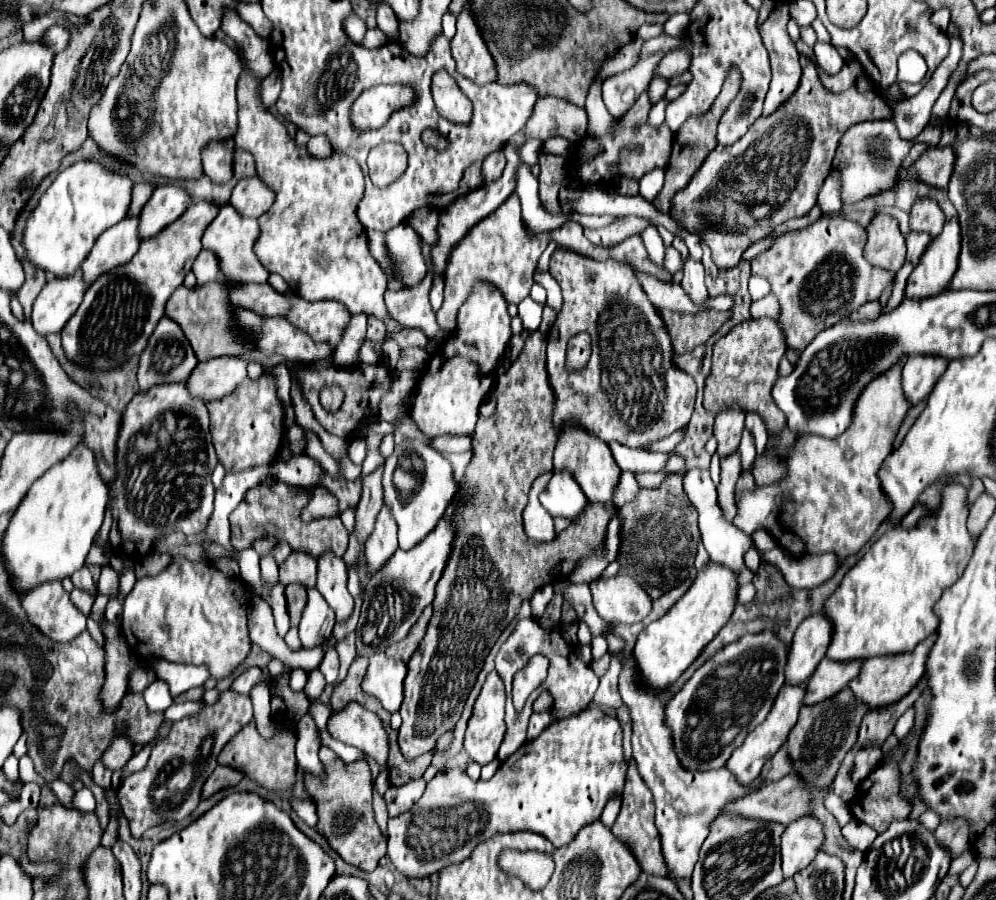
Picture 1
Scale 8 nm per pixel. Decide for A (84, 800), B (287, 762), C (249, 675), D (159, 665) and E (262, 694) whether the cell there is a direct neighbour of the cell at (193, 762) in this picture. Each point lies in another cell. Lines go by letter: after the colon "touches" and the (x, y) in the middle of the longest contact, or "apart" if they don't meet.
A: apart
B: touches (230, 739)
C: touches (238, 691)
D: apart
E: touches (252, 706)

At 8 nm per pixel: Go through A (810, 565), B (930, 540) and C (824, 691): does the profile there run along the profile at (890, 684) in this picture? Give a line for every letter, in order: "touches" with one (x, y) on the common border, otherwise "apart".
A: apart
B: touches (902, 653)
C: touches (856, 675)

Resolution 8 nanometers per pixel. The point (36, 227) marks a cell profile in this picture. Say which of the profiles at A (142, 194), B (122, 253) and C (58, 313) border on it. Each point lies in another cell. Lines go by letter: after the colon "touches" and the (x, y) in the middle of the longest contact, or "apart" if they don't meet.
A: touches (130, 197)
B: touches (97, 238)
C: touches (68, 276)

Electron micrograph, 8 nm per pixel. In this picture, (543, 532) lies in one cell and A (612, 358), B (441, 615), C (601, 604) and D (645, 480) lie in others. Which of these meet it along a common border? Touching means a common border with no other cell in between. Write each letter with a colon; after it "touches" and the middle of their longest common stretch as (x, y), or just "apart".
A: apart
B: touches (523, 510)
C: apart
D: apart

